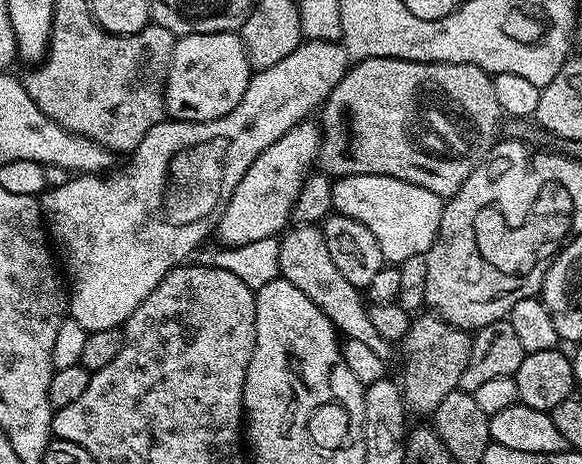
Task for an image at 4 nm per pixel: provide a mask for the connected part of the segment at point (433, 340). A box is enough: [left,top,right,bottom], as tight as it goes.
[402,315,472,417]

